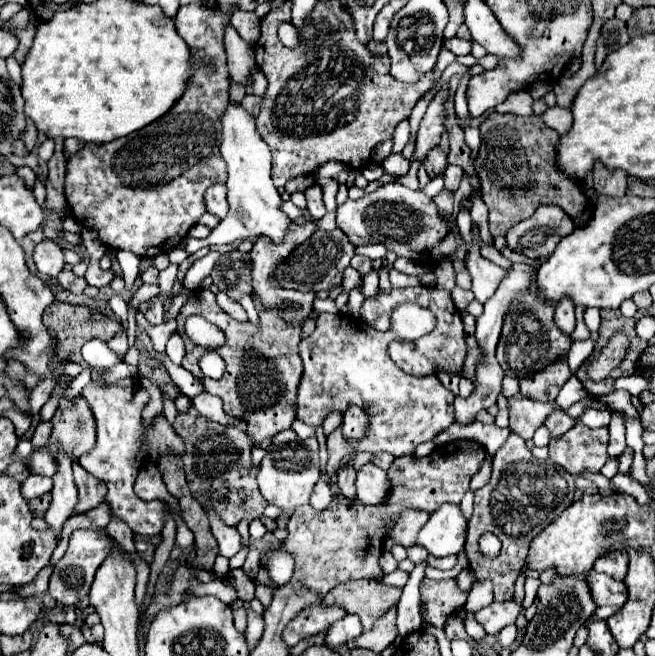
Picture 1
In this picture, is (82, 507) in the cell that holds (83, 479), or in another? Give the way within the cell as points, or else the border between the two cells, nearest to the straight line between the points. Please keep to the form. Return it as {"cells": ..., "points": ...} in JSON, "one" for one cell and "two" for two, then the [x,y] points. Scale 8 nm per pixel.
{"cells":"one","points":[[83,493]]}

